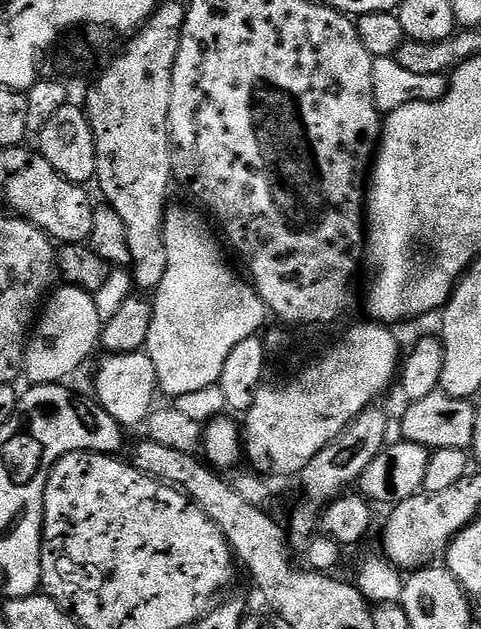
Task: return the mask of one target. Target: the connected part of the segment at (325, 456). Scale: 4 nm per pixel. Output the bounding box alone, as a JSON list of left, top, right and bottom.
[288,409,388,540]

